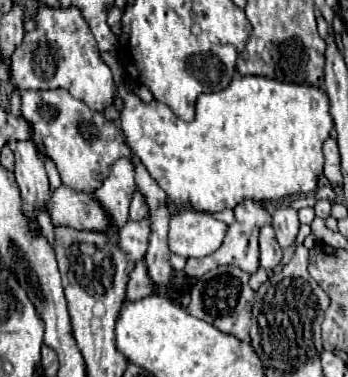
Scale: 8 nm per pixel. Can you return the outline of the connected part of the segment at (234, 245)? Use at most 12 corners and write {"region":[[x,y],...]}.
{"region":[[255,200],[235,206],[221,248],[189,258],[185,274],[199,278],[223,264],[253,274],[257,236],[271,214]]}

